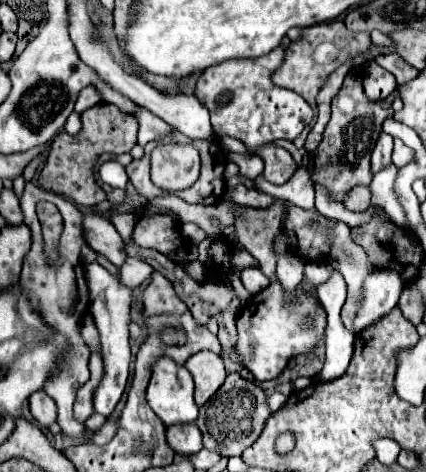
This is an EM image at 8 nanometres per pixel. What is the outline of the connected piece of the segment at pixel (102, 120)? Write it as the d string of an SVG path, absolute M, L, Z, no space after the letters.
M100 103L86 109L82 113L82 129L78 135L68 135L66 131L62 131L50 143L48 161L40 173L40 185L58 195L64 195L76 205L96 207L100 201L106 199L106 193L94 181L90 153L98 153L96 157L100 157L102 153L128 153L136 145L136 131L138 123L134 123L134 117L122 113L116 105Z

